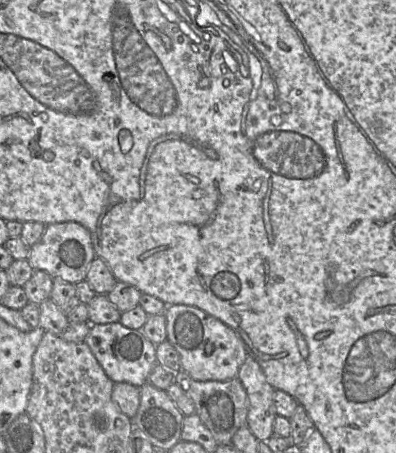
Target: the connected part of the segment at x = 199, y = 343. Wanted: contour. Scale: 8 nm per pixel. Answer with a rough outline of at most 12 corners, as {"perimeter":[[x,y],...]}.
{"perimeter":[[188,305],[165,309],[167,341],[197,381],[236,378],[239,335]]}

